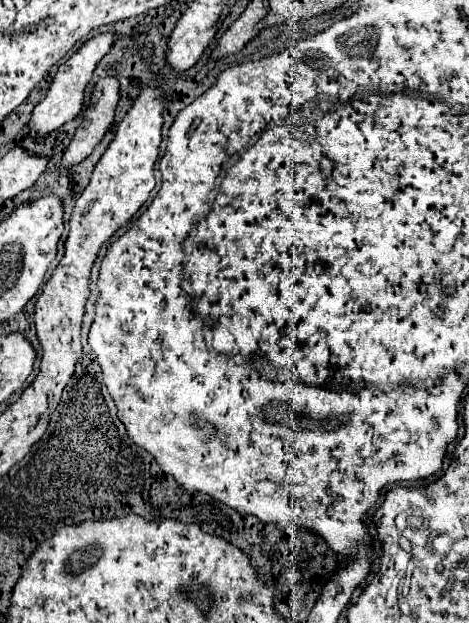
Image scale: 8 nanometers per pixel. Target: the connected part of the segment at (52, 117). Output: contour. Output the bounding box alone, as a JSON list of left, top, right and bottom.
[29,32,119,138]

